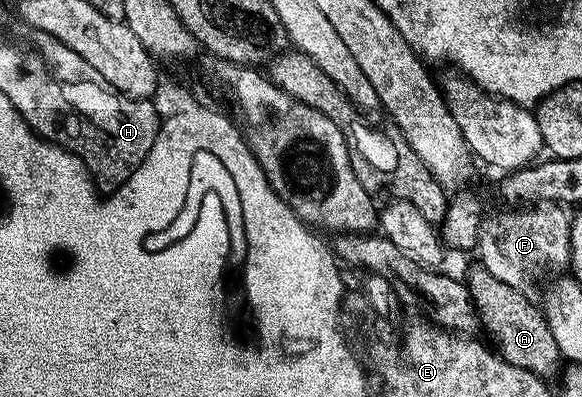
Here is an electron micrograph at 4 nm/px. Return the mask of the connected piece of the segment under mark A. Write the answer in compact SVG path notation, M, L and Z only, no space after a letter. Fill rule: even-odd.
M483 265L475 268L467 277L469 295L473 301L473 309L477 312L480 325L485 325L487 333L493 337L492 345L503 360L531 372L546 380L552 379L562 369L563 359L559 352L559 344L555 344L555 336L551 336L551 328L547 324L542 307L531 302L524 289L509 286L503 280L495 280L491 272Z

